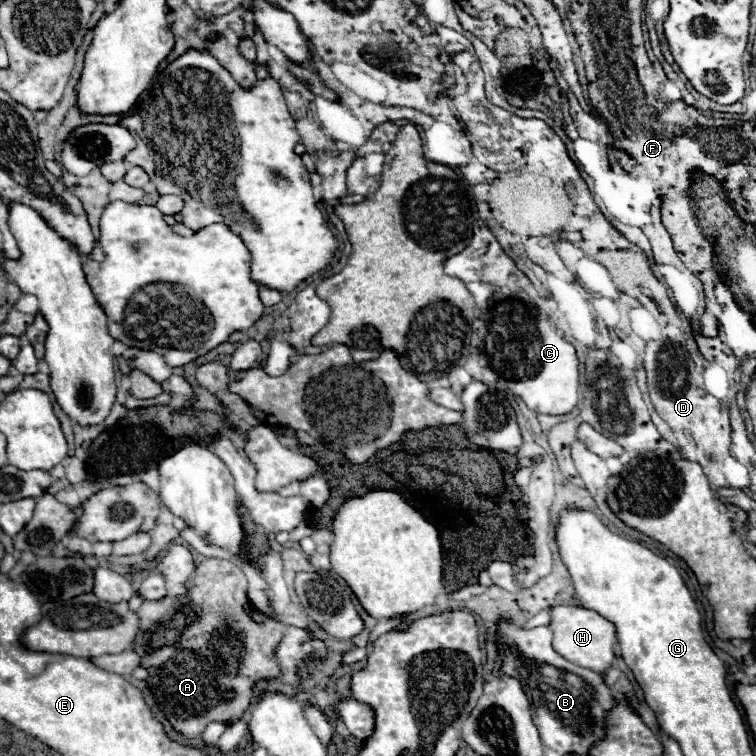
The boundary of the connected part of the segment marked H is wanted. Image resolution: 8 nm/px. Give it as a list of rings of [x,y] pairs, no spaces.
[[[554,606],[550,628],[554,632],[552,646],[566,660],[590,668],[594,672],[604,674],[614,662],[614,644],[616,644],[616,628],[610,620],[600,616],[594,610],[578,608],[578,606]]]

